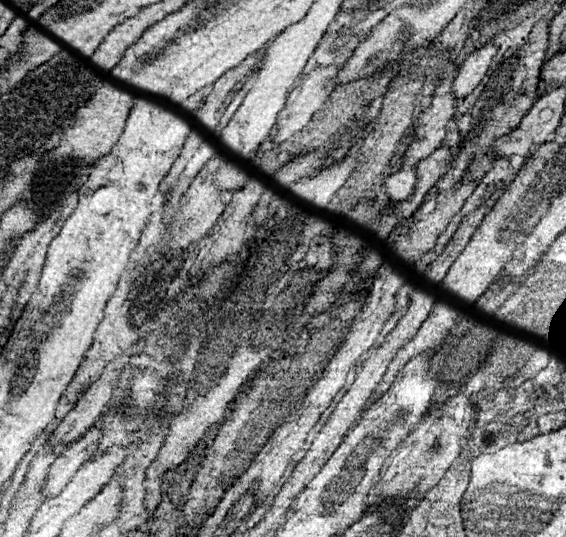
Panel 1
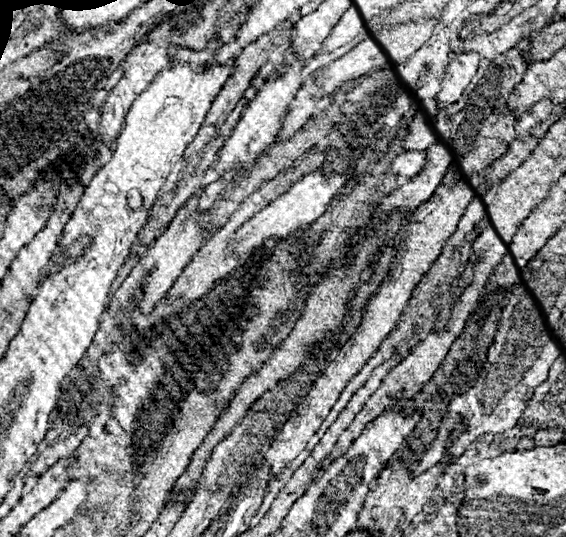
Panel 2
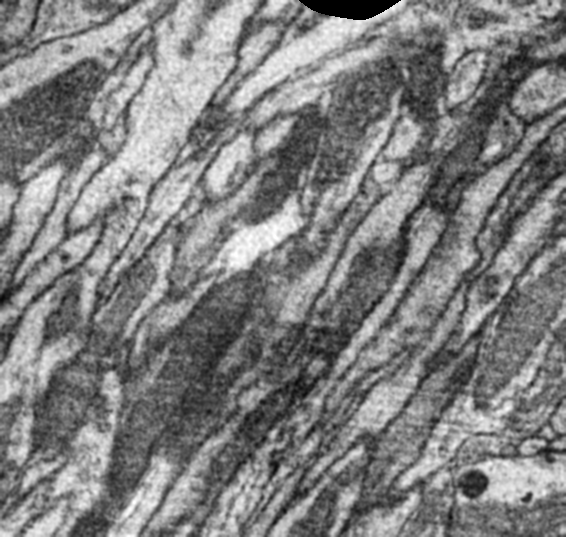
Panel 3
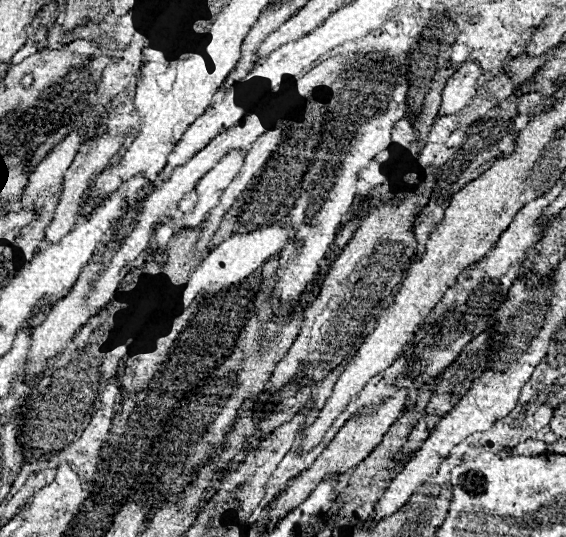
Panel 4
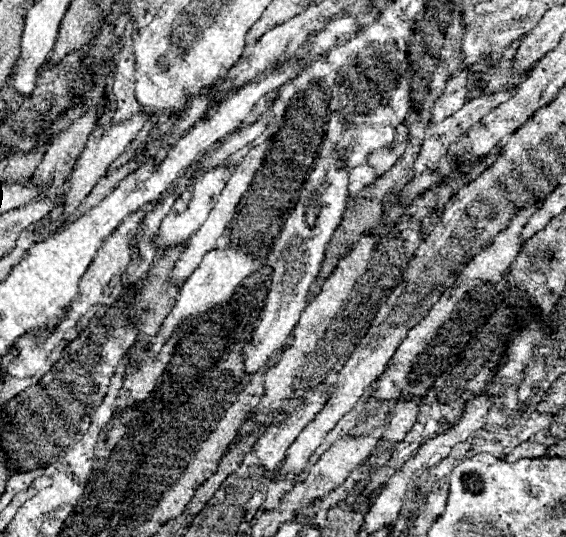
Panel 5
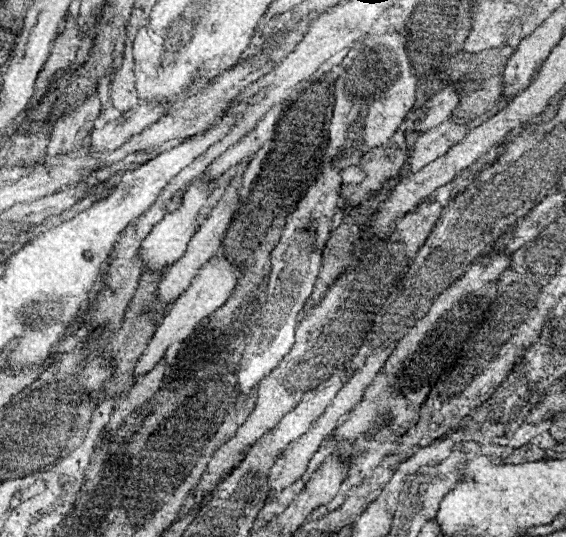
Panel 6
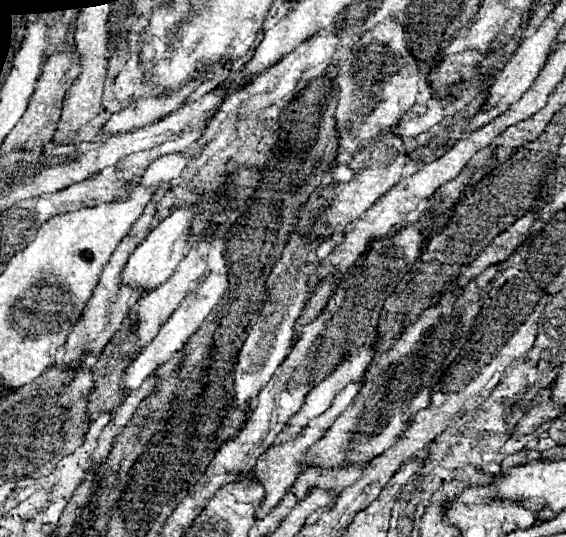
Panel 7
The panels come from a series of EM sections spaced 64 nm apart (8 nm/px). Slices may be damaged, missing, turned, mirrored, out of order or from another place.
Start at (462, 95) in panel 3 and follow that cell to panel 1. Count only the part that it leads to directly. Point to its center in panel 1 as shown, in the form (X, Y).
(476, 66)

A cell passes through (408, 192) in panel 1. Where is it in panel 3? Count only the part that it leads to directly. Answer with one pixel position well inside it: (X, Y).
(386, 172)

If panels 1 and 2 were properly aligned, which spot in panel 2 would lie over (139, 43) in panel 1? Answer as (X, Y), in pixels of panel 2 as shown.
(154, 26)

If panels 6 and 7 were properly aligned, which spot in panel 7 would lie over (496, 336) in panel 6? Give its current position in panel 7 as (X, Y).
(496, 336)

